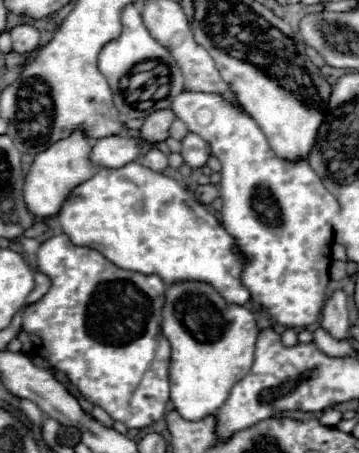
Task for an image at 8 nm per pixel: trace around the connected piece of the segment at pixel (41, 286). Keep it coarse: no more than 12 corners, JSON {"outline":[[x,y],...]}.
{"outline":[[36,272],[36,288],[26,300],[26,306],[38,302],[50,290],[50,278]]}

